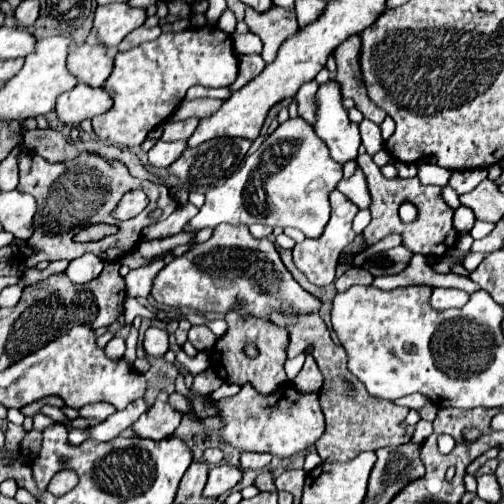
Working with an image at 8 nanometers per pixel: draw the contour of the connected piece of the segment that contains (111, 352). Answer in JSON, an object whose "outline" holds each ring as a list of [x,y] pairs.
{"outline":[[[112,338],[110,342],[108,342],[108,346],[104,348],[104,352],[106,352],[106,356],[110,358],[110,360],[120,360],[122,358],[122,354],[124,354],[124,338]]]}

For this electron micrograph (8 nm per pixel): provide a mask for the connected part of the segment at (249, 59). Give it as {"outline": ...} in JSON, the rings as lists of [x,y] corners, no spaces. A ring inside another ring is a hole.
{"outline":[[[242,56],[242,60],[240,60],[240,76],[238,76],[238,80],[230,86],[230,90],[232,92],[236,92],[240,86],[244,86],[244,84],[248,84],[250,80],[254,80],[260,72],[264,70],[264,60],[262,60],[262,56]]]}

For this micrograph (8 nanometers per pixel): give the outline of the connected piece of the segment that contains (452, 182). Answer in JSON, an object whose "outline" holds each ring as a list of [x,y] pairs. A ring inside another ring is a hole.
{"outline":[[[476,168],[464,171],[454,171],[450,177],[448,185],[458,194],[474,190],[482,180],[488,178],[487,168]]]}

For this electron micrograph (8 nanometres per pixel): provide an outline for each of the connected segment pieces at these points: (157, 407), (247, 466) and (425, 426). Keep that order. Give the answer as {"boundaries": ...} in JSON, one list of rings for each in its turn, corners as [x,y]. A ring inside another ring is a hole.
{"boundaries":[[[[160,392],[154,406],[144,412],[134,424],[134,432],[140,436],[140,438],[150,438],[150,440],[162,440],[162,438],[168,438],[180,424],[180,418],[182,414],[180,412],[174,412],[168,404],[168,394],[166,392]]],[[[242,452],[240,456],[240,464],[242,470],[262,470],[264,466],[268,466],[272,460],[270,454],[258,454],[258,452]]],[[[420,420],[416,424],[416,430],[409,441],[411,444],[422,444],[423,441],[433,432],[433,425],[426,420]]]]}

